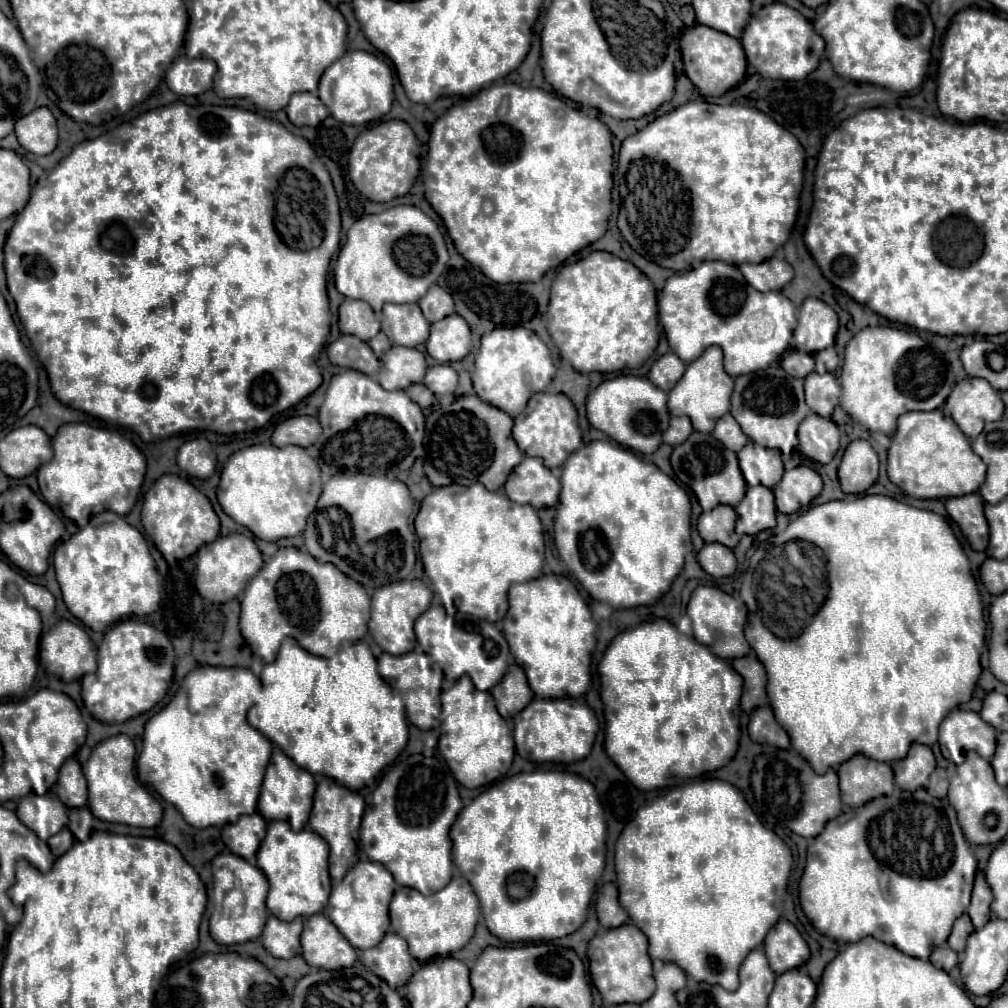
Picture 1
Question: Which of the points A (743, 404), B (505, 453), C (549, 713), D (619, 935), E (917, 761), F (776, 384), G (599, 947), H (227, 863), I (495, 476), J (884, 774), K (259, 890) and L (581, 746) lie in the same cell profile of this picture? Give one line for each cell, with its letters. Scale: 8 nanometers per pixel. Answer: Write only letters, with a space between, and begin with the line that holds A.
A F
B I
C L
D G
E
H K
J

